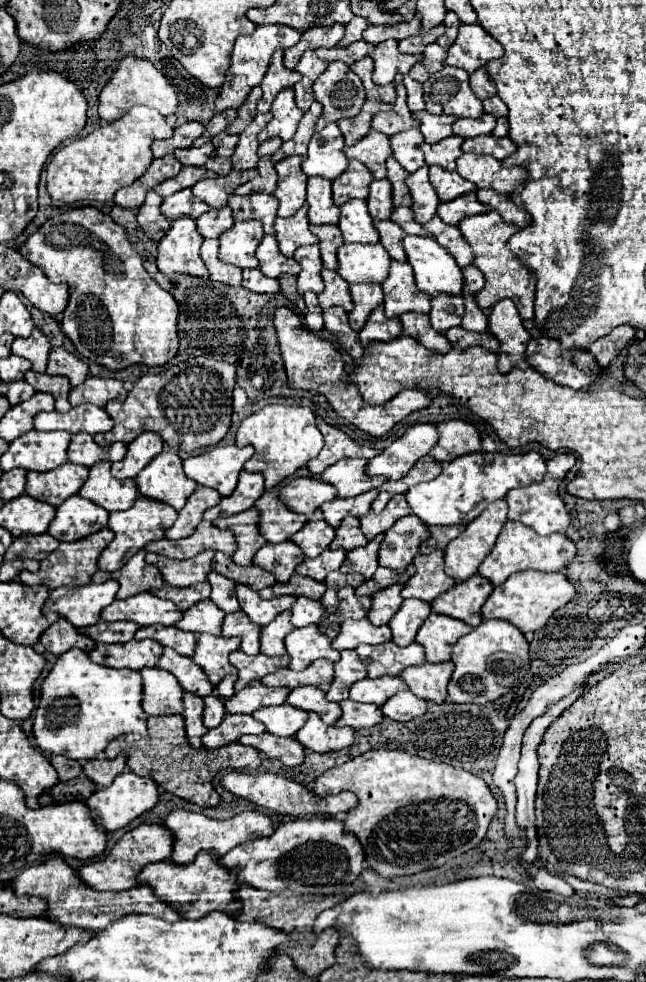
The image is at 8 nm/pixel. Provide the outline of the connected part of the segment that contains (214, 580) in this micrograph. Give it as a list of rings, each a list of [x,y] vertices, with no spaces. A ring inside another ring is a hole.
[[[212,571],[208,575],[208,583],[212,585],[212,595],[210,599],[224,611],[224,613],[234,613],[240,609],[236,601],[236,583],[232,579],[226,579],[224,575]]]

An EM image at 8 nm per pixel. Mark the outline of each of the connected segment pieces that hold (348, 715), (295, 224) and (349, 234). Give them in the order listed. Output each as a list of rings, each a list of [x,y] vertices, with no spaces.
[[[342,701],[342,717],[338,719],[338,727],[352,727],[352,729],[362,729],[362,727],[374,727],[378,723],[382,723],[384,715],[380,711],[380,707],[376,705],[368,705],[368,703],[358,703],[358,701]]]
[[[306,205],[296,215],[292,215],[290,219],[276,219],[274,227],[276,227],[276,239],[278,239],[278,245],[280,245],[280,251],[286,257],[292,257],[294,251],[302,245],[318,243],[318,239],[308,229],[308,209],[306,209]]]
[[[352,199],[340,209],[342,215],[338,227],[342,231],[344,243],[378,243],[378,231],[368,213],[366,201]]]

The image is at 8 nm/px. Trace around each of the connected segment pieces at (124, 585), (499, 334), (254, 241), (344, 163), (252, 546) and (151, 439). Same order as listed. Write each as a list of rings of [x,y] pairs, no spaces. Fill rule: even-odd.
[[[138,551],[120,571],[114,573],[104,573],[98,571],[92,581],[94,583],[102,583],[106,579],[116,579],[120,583],[120,591],[118,591],[118,599],[128,599],[132,595],[138,595],[142,591],[150,591],[150,589],[160,589],[164,585],[164,579],[160,575],[160,571],[154,565],[148,565],[144,561],[146,551]]]
[[[512,299],[498,301],[488,315],[488,329],[500,341],[500,371],[508,373],[514,365],[526,361],[526,345],[530,341],[530,333],[522,325],[516,305]]]
[[[240,221],[230,231],[220,237],[220,259],[232,263],[240,269],[258,267],[258,259],[254,255],[256,247],[264,237],[260,221]]]
[[[336,123],[326,125],[320,133],[314,133],[302,171],[308,177],[324,177],[334,181],[348,167],[348,157],[344,155],[344,137]]]
[[[256,507],[242,511],[238,515],[230,515],[214,521],[216,527],[230,529],[234,533],[238,549],[232,555],[232,559],[236,565],[250,565],[256,551],[266,543],[266,539],[258,531],[258,521],[260,521],[260,513]]]
[[[142,433],[134,443],[128,445],[126,457],[112,465],[112,475],[116,479],[134,479],[158,453],[162,453],[164,443],[158,433]]]

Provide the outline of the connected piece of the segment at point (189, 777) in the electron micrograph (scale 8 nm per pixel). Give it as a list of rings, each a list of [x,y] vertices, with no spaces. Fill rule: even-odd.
[[[164,715],[164,717],[150,717],[148,719],[148,737],[140,735],[124,735],[108,743],[104,755],[108,759],[118,757],[124,753],[128,757],[128,767],[132,773],[154,779],[160,787],[164,787],[168,793],[178,795],[180,799],[186,799],[190,803],[196,803],[200,807],[216,807],[220,801],[220,795],[216,793],[212,781],[218,771],[224,769],[258,769],[260,767],[260,753],[252,747],[246,747],[242,743],[230,743],[220,749],[194,749],[184,731],[184,719],[180,715]]]

